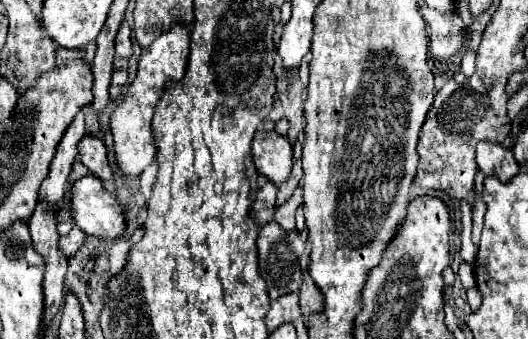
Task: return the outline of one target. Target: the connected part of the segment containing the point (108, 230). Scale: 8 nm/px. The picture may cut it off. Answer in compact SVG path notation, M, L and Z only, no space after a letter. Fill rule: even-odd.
M84 176L72 186L72 218L86 234L110 240L118 238L128 222L124 206L96 176Z

